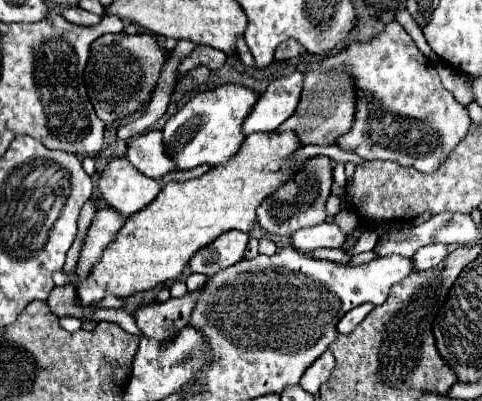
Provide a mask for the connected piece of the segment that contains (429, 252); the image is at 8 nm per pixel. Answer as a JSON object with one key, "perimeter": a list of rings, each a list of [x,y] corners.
{"perimeter":[[[426,246],[426,248],[420,248],[414,256],[412,256],[412,262],[414,262],[414,270],[428,270],[428,268],[434,268],[440,264],[440,260],[444,260],[448,254],[448,246]]]}

